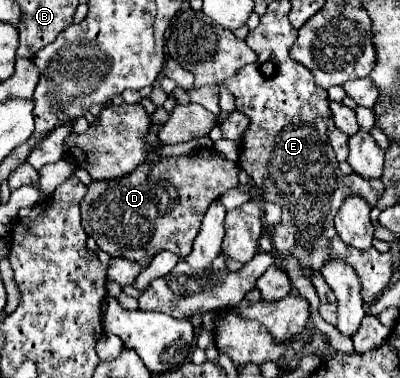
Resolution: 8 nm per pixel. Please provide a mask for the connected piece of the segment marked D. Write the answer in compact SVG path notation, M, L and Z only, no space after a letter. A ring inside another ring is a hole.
M212 148L180 158L162 158L156 164L144 162L120 180L102 180L88 186L82 198L82 226L96 240L98 248L110 256L124 256L148 268L152 258L162 250L188 256L208 204L236 186L238 164Z

